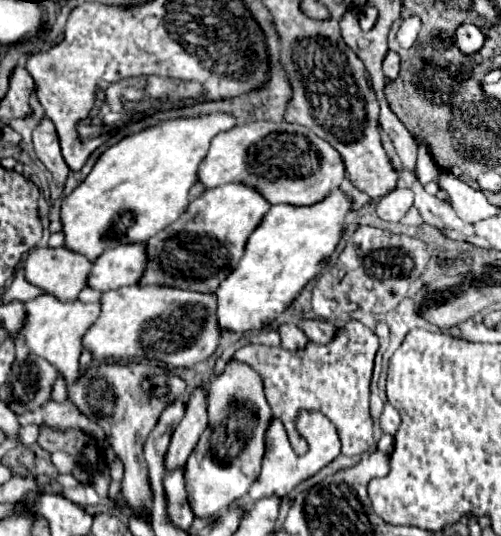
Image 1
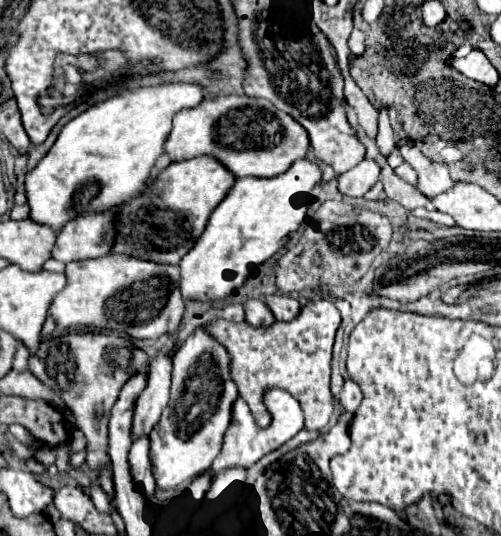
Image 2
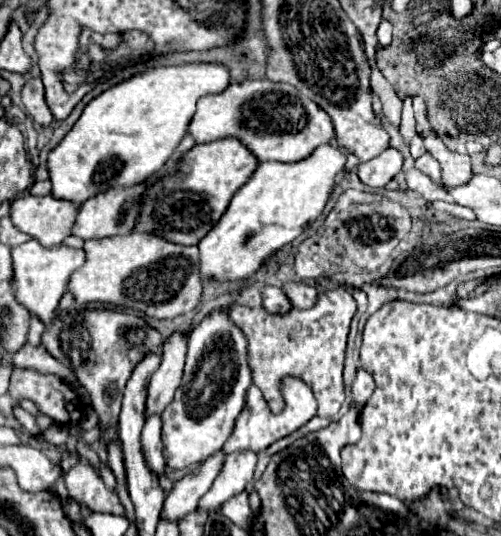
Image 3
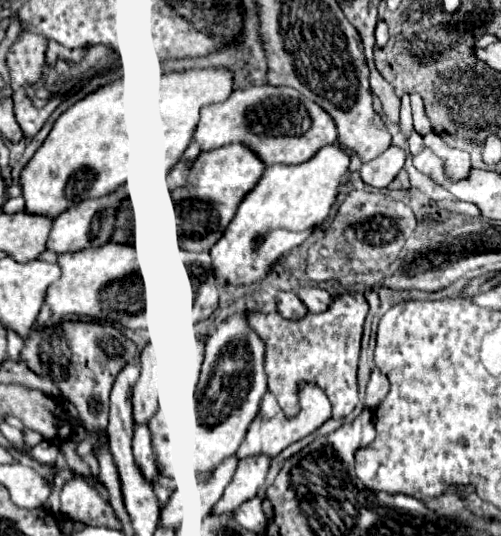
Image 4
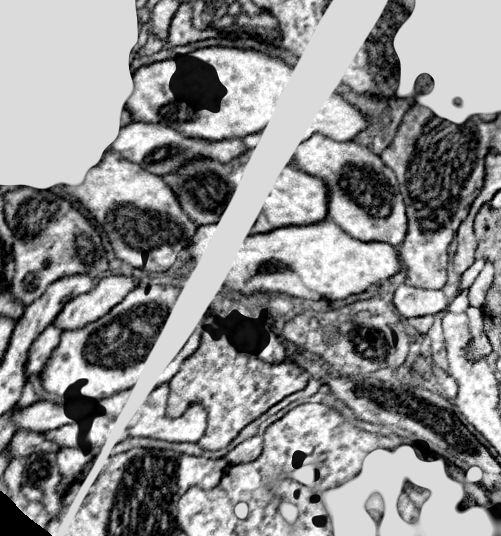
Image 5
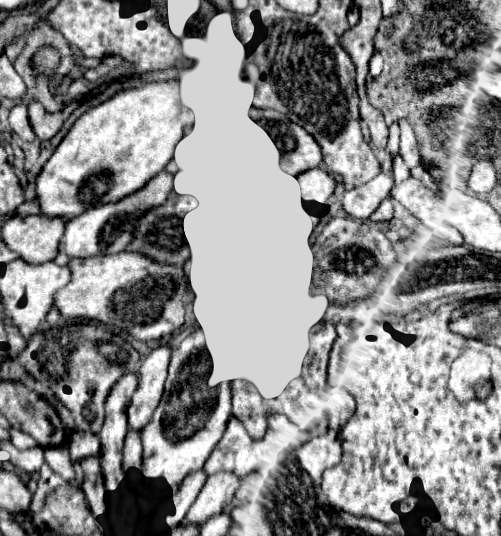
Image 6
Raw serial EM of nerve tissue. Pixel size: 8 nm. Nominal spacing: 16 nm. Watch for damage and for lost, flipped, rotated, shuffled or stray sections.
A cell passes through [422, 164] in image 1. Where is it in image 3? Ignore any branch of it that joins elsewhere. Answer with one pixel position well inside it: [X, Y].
[409, 129]

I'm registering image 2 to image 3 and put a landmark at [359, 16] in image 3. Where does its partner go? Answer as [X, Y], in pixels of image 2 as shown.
[332, 27]

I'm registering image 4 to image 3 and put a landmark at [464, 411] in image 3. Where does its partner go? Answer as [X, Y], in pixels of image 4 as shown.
[480, 407]

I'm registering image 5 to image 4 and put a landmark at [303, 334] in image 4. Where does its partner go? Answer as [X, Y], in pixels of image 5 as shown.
[235, 363]

